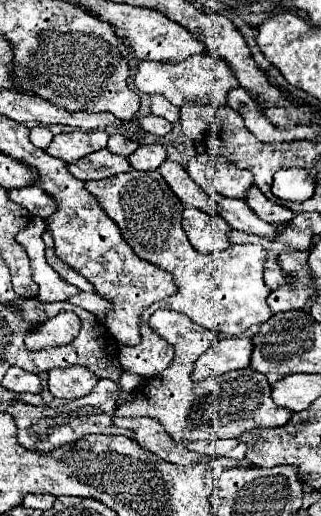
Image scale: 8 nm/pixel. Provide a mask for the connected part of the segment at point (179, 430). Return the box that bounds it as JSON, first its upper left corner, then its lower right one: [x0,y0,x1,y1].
[115,311,291,441]

